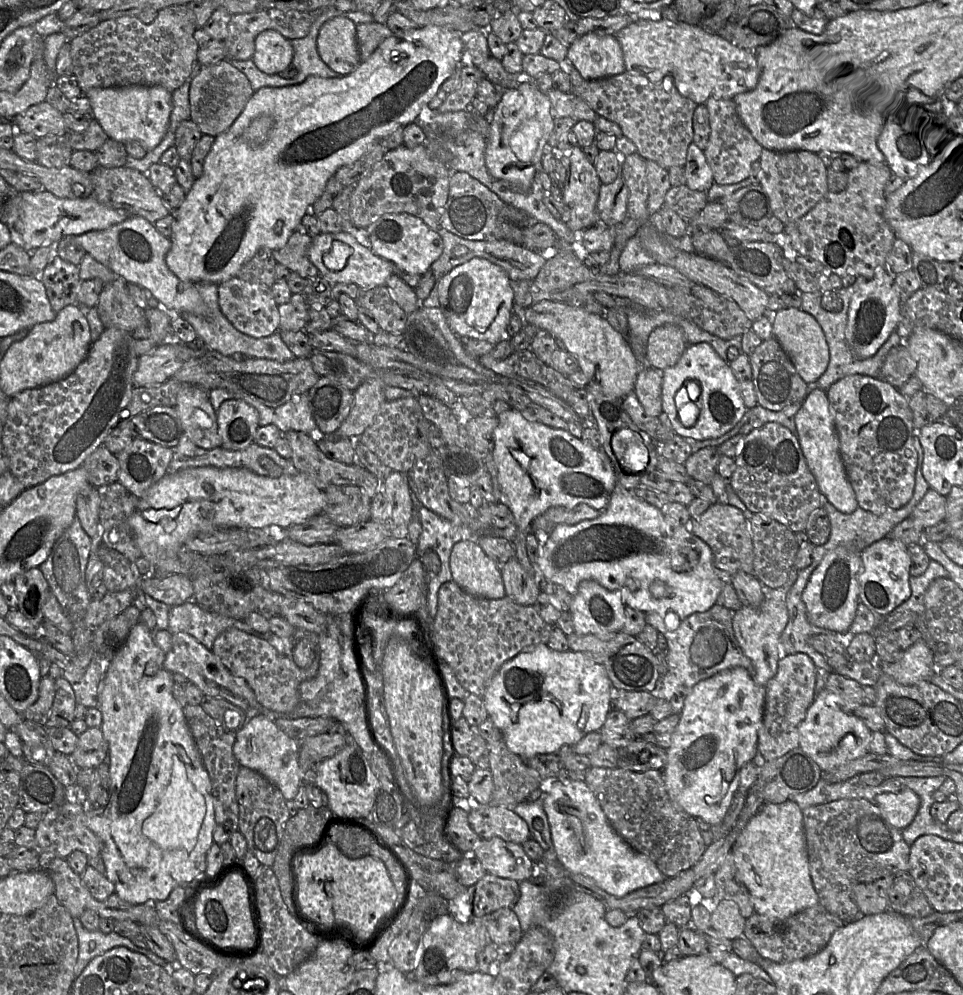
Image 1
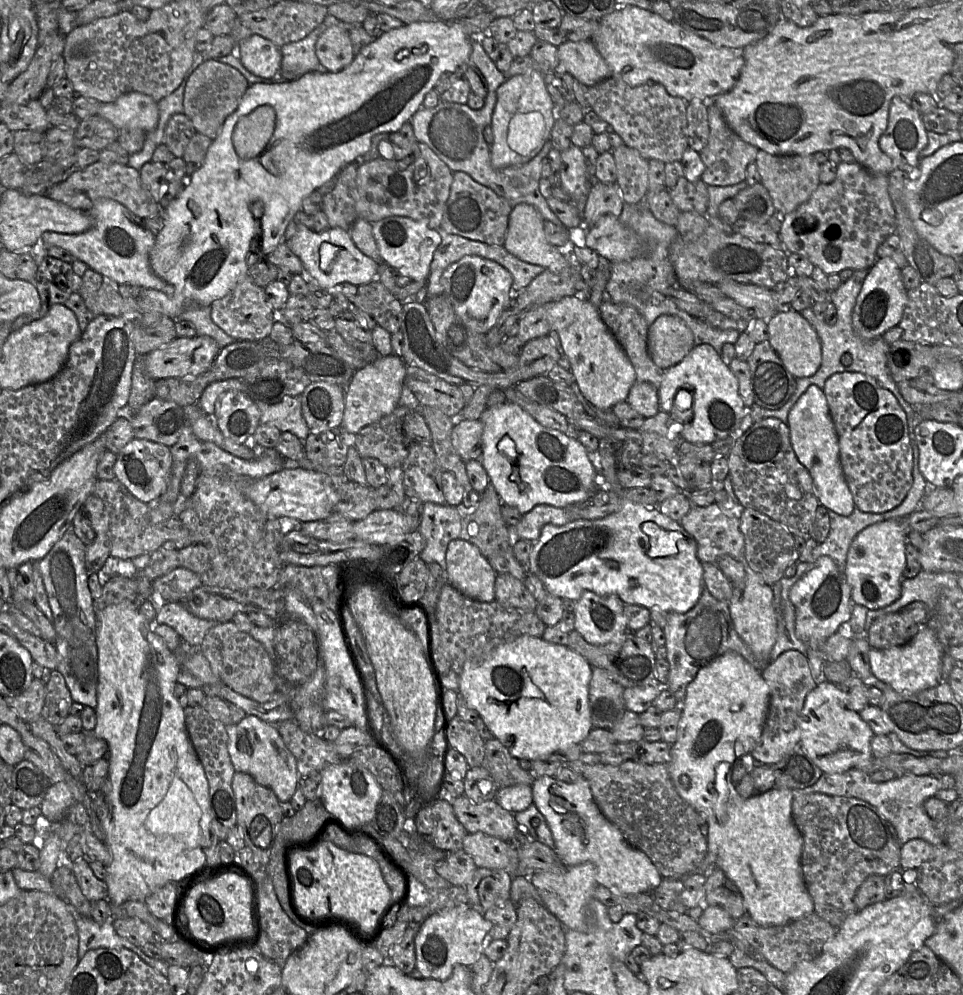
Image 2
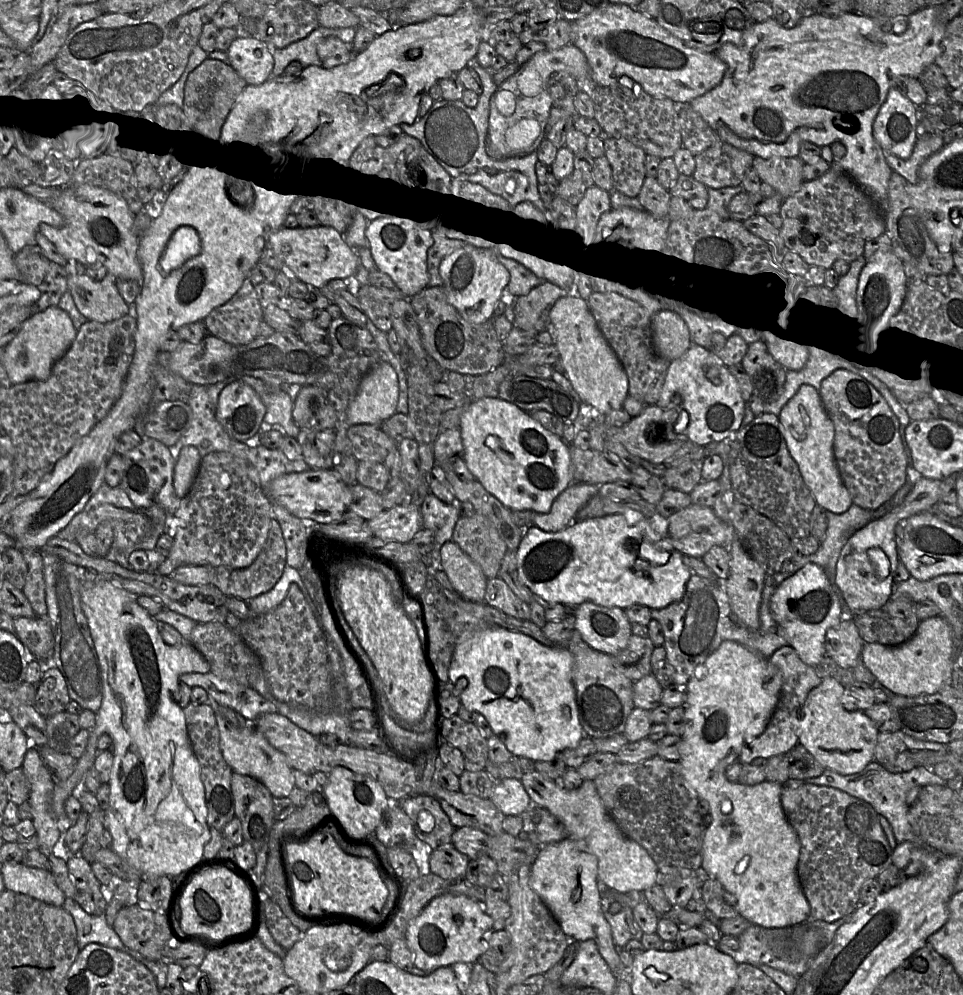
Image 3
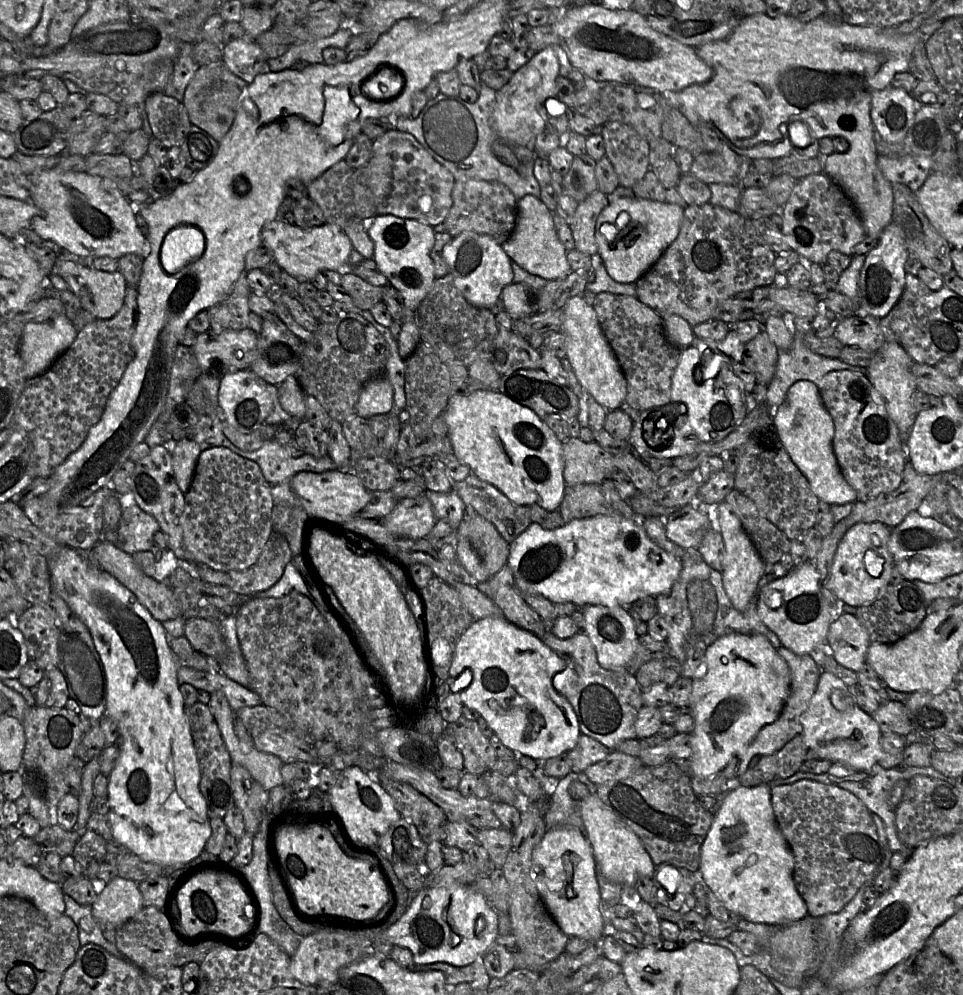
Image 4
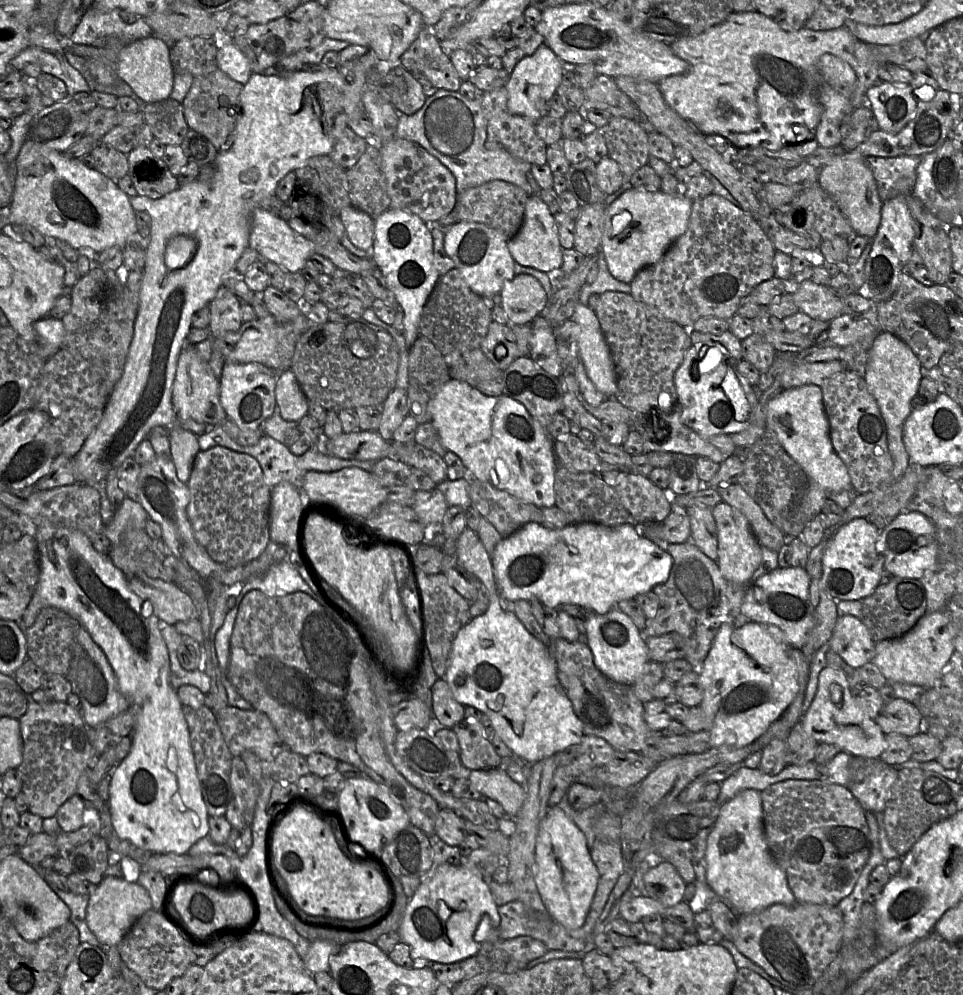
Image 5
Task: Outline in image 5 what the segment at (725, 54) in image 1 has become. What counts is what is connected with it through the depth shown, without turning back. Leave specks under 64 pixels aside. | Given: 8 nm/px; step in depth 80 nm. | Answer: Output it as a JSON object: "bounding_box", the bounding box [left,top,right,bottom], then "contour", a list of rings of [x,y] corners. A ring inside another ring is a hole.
{"bounding_box":[534,3,689,83],"contour":[[[570,3],[545,8],[542,11],[540,22],[534,28],[544,37],[544,44],[549,46],[562,61],[574,65],[592,64],[598,75],[606,75],[611,78],[633,76],[658,83],[665,77],[683,74],[689,68],[685,60],[674,54],[670,44],[636,32],[628,19],[620,18],[608,7],[598,4]]]}

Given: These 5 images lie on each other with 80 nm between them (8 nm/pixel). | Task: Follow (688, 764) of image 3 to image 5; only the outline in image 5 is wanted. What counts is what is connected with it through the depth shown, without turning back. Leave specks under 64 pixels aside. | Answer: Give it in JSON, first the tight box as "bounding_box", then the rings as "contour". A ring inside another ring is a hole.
{"bounding_box":[699,622,799,915],"contour":[[[747,622],[742,626],[724,624],[718,630],[699,671],[703,699],[699,705],[706,719],[711,747],[741,748],[756,741],[777,721],[799,692],[797,668],[789,654],[783,632],[776,626]],[[743,790],[722,804],[718,819],[707,839],[704,863],[707,883],[738,915],[758,912],[777,903],[789,906],[797,903],[788,885],[785,871],[775,861],[768,848],[763,828],[761,792],[758,790]]]}

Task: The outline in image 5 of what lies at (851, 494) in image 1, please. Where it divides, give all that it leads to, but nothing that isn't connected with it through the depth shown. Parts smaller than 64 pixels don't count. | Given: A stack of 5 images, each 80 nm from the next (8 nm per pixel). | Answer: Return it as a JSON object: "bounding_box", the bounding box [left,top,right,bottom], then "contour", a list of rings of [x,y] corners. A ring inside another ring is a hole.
{"bounding_box":[765,384,853,493],"contour":[[[814,384],[784,390],[765,406],[766,429],[774,432],[788,454],[799,464],[807,478],[828,493],[853,489],[843,461],[835,452],[830,438],[822,390]]]}

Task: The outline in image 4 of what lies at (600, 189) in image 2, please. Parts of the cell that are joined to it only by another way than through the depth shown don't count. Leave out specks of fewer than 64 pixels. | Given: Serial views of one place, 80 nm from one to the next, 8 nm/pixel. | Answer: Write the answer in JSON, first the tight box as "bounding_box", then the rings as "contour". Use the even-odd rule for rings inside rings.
{"bounding_box":[570,189,608,256],"contour":[[[599,189],[578,204],[570,226],[575,248],[580,252],[590,256],[598,253],[598,245],[595,240],[596,222],[598,216],[608,204],[607,195]]]}

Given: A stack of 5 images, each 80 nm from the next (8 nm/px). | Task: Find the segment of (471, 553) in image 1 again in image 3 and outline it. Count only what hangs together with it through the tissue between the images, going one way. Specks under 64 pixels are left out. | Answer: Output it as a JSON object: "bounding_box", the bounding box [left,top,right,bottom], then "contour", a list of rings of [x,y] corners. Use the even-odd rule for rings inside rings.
{"bounding_box":[441,541,487,602],"contour":[[[454,541],[446,542],[441,549],[444,571],[455,591],[473,602],[483,602],[487,577],[481,567]]]}

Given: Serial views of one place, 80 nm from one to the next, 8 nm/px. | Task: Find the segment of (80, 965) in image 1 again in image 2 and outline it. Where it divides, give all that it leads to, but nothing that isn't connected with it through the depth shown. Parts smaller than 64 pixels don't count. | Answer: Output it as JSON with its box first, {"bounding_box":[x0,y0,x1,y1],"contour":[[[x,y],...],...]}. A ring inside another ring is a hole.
{"bounding_box":[67,903,169,976],"contour":[[[67,903],[67,909],[73,915],[79,935],[79,958],[93,949],[98,948],[126,948],[136,953],[144,962],[156,969],[164,976],[168,976],[169,964],[164,960],[155,959],[143,952],[129,940],[116,932],[113,922],[98,923],[91,917],[81,915],[77,909]]]}

